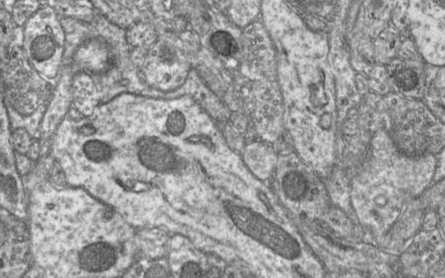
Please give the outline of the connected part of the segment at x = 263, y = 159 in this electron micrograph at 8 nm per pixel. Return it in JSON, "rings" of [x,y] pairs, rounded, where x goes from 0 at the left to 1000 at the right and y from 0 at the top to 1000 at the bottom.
{"rings":[[[580,500],[569,514],[553,518],[542,550],[551,597],[587,651],[611,644],[622,565],[625,558],[611,522],[587,511]]]}

